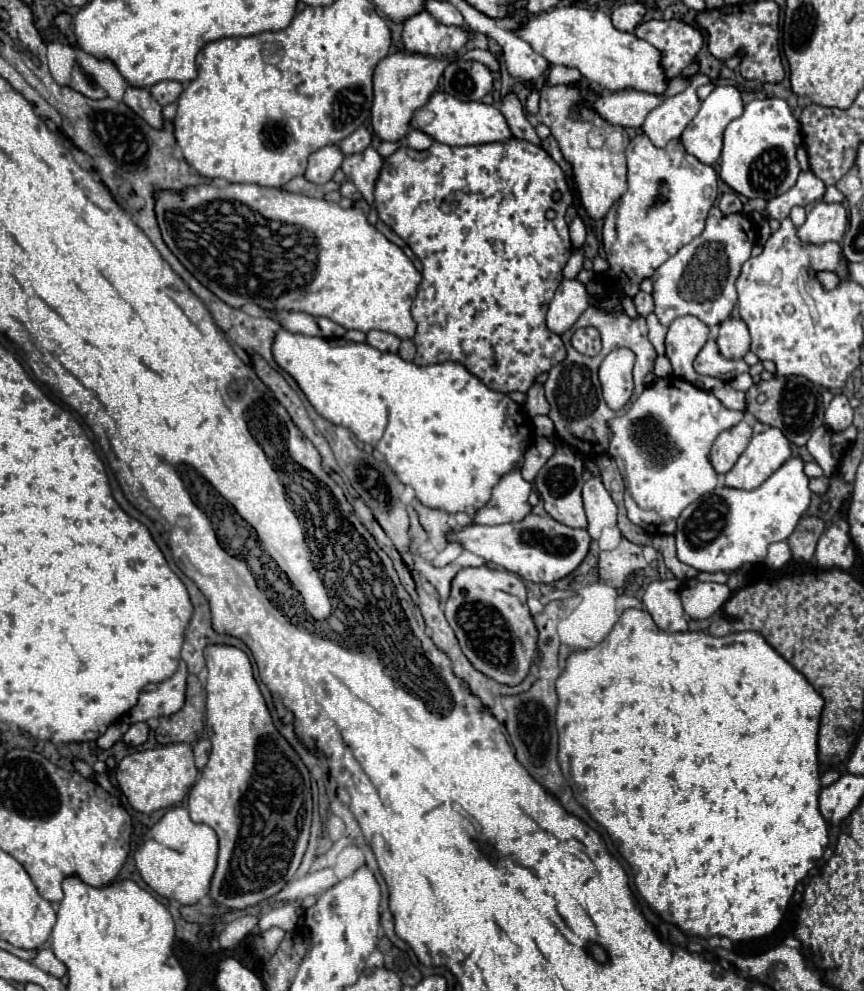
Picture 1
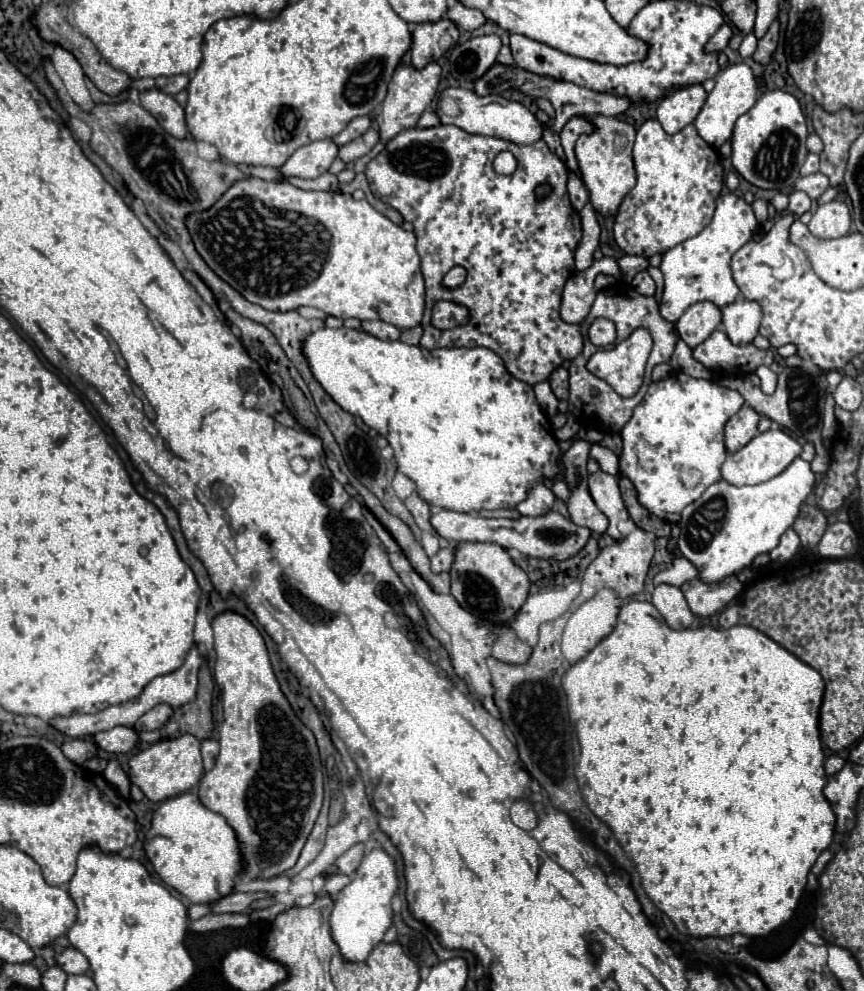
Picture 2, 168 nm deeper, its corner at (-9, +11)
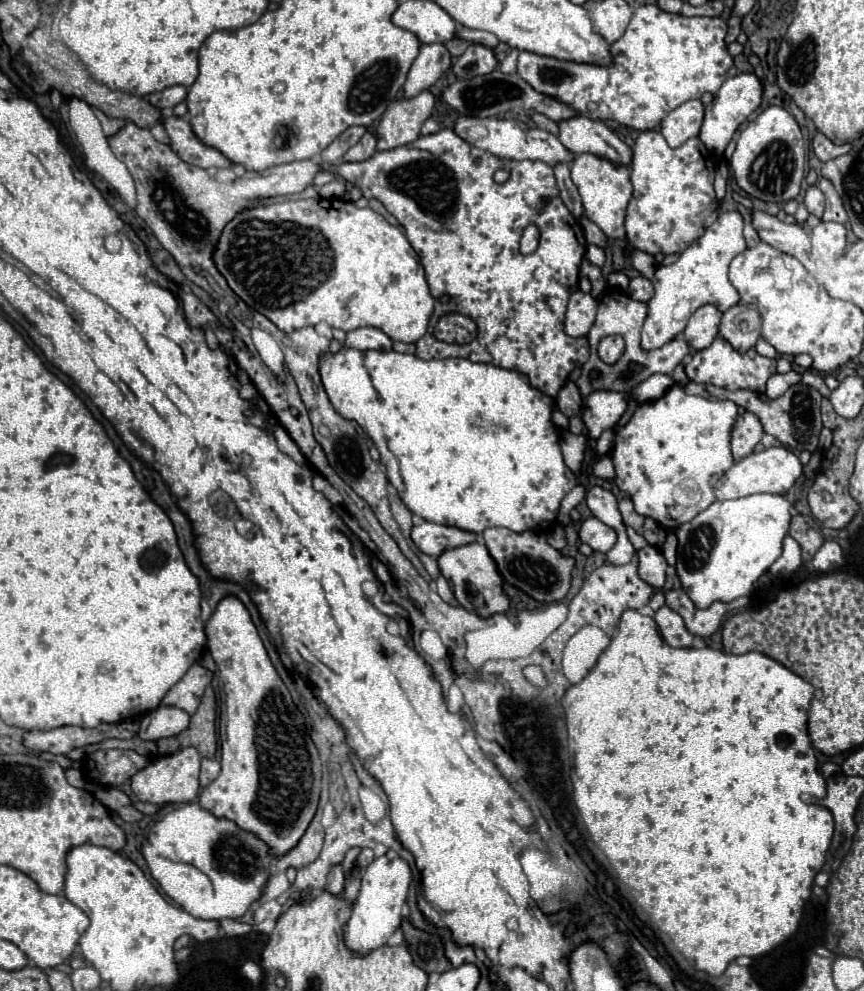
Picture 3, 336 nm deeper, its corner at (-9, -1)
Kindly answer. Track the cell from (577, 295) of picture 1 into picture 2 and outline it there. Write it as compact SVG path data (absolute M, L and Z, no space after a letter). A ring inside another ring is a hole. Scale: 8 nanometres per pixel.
M603 257L595 261L589 269L579 271L567 279L561 299L561 319L565 323L581 323L587 317L597 295L593 281L599 273L609 273L617 277L619 275L617 261L613 257Z

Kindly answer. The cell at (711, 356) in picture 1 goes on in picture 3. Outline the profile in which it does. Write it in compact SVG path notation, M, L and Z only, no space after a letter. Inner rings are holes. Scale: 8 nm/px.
M715 339L711 343L711 347L693 353L691 361L685 365L685 373L691 381L697 381L697 383L711 383L715 387L725 387L725 389L731 389L731 391L749 389L749 391L755 391L755 393L765 393L767 379L773 373L777 373L775 365L777 365L777 359L773 363L773 359L761 357L755 349L749 349L747 353L739 353L731 347L729 341Z

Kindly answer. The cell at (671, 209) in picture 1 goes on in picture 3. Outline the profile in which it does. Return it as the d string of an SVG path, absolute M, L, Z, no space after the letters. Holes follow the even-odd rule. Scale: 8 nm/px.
M659 131L639 133L631 163L633 199L625 217L629 249L639 249L649 255L683 253L683 249L703 235L705 211L715 199L713 171L707 165L705 153L709 151L699 137L673 149Z

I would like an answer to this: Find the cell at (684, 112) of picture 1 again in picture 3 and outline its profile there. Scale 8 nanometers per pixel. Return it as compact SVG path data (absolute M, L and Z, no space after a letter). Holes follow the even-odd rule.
M691 99L673 109L661 123L661 133L671 147L683 145L687 139L697 137L703 123L703 103Z

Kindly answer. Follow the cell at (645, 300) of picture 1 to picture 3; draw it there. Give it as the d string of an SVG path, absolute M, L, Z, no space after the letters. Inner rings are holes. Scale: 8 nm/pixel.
M643 275L633 277L631 283L629 283L629 297L635 299L635 301L647 303L653 297L653 283Z

